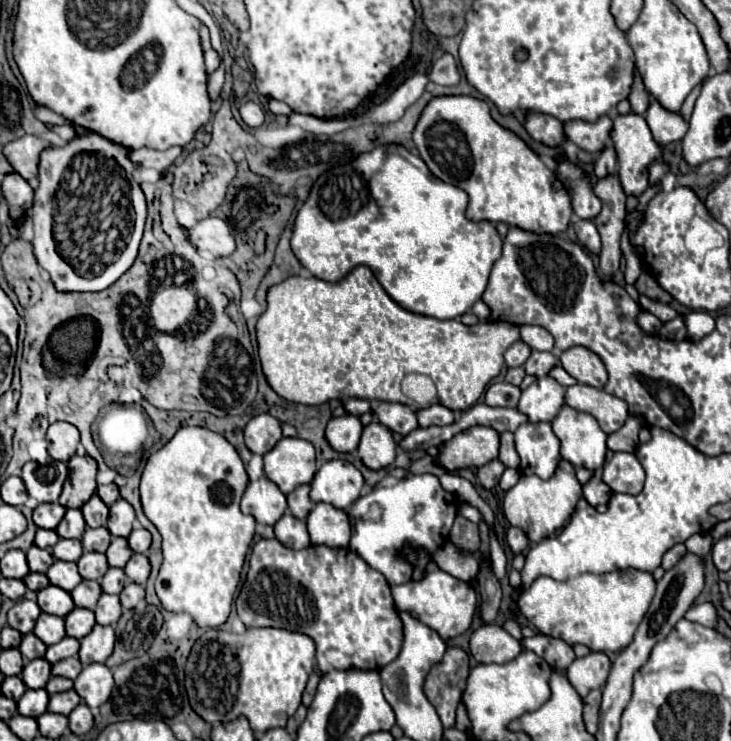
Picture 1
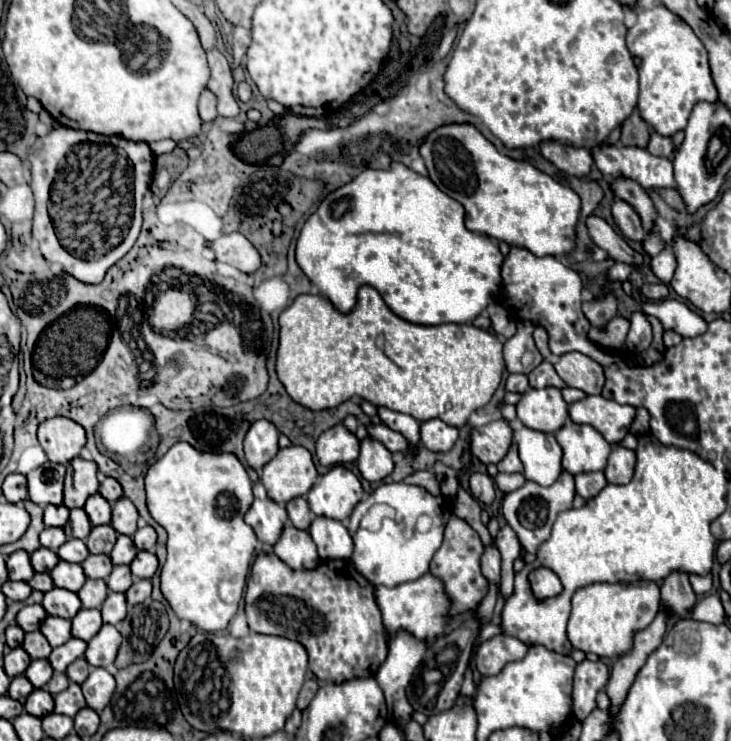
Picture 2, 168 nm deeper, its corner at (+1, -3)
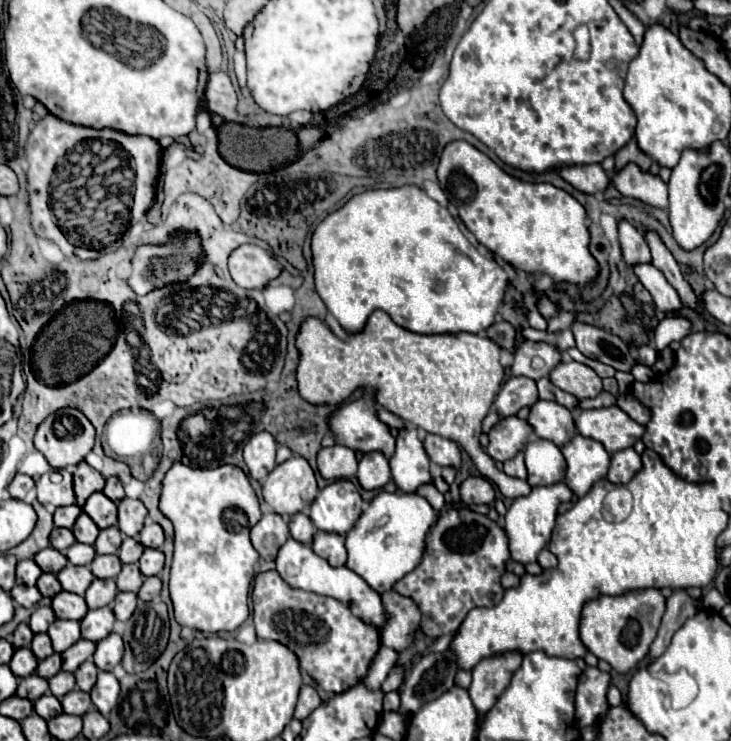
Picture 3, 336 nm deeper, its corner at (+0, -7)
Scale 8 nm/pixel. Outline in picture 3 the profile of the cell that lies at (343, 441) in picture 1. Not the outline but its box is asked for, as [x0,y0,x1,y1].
[318,446,356,480]

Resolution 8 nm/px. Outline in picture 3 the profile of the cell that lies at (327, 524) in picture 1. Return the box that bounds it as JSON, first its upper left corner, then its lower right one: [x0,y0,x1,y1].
[312,532,346,566]

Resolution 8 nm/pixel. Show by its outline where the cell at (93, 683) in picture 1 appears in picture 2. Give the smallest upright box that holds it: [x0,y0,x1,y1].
[81,668,115,712]

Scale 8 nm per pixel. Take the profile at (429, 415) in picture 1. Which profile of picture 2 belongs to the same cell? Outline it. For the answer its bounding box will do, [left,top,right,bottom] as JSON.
[421,418,459,452]

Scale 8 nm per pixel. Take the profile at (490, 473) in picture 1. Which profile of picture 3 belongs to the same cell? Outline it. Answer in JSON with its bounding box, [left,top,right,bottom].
[460,478,494,506]

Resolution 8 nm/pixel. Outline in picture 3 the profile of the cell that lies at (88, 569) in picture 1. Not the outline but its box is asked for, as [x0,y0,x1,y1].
[90,554,122,578]

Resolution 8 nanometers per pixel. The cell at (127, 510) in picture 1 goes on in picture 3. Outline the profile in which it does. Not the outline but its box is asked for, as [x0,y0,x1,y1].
[118,498,148,538]

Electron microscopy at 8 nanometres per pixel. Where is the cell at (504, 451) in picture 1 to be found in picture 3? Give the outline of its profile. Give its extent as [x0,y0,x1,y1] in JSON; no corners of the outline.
[504,452,526,480]

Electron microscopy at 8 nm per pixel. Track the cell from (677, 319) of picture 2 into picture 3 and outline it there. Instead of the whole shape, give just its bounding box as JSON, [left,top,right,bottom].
[654,314,690,350]

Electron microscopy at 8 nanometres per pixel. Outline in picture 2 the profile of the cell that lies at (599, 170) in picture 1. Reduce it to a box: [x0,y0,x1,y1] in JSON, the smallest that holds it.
[609,176,657,230]

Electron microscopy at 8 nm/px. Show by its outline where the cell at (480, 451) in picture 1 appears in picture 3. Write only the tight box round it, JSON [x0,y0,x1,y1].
[488,416,532,462]

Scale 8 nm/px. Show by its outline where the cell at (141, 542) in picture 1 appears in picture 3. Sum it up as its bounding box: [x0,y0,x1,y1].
[140,522,164,548]

